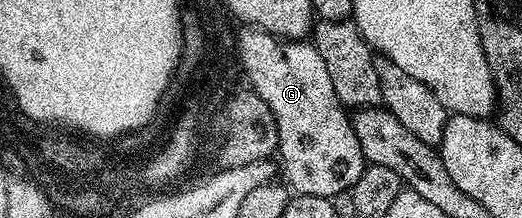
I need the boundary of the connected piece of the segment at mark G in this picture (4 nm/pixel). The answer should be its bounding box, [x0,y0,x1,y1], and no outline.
[236,25,368,200]

